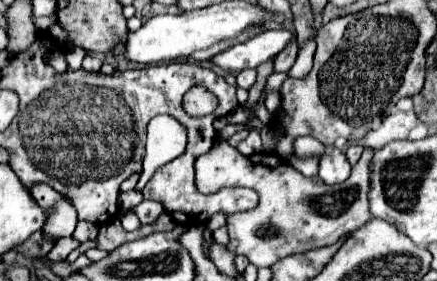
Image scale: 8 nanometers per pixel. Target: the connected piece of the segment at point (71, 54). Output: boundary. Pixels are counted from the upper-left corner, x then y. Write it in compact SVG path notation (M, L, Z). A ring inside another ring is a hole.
M73 47L72 50L66 52L66 61L69 70L78 70L82 66L82 61L86 55L84 49L80 47Z

